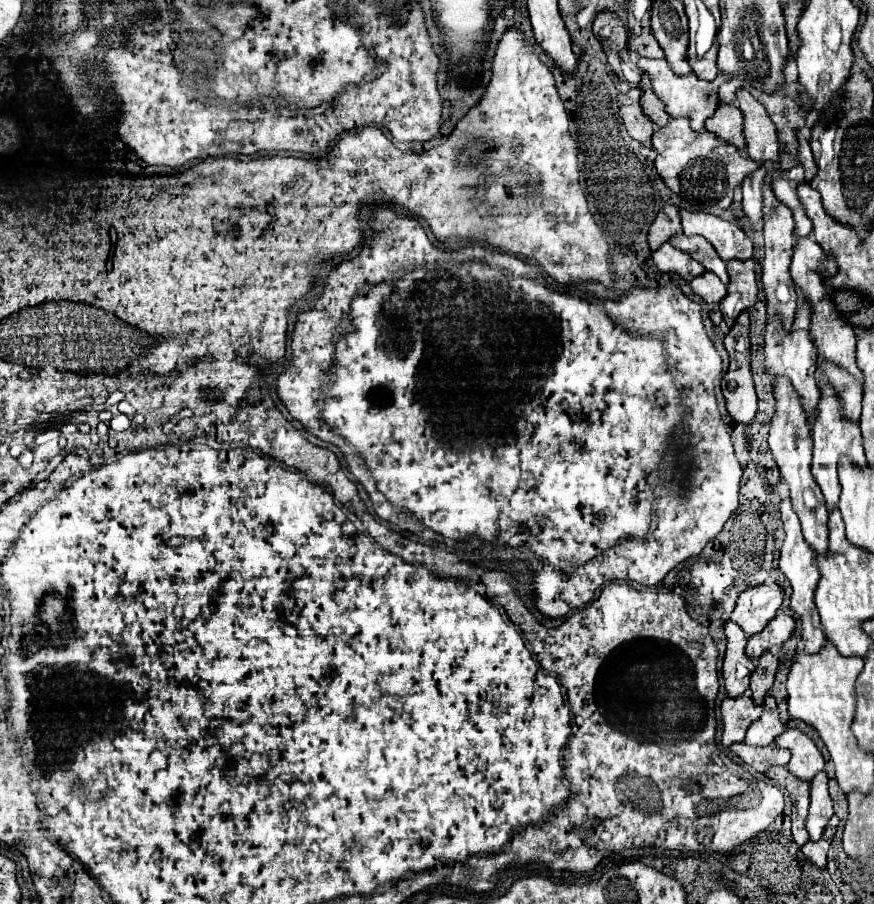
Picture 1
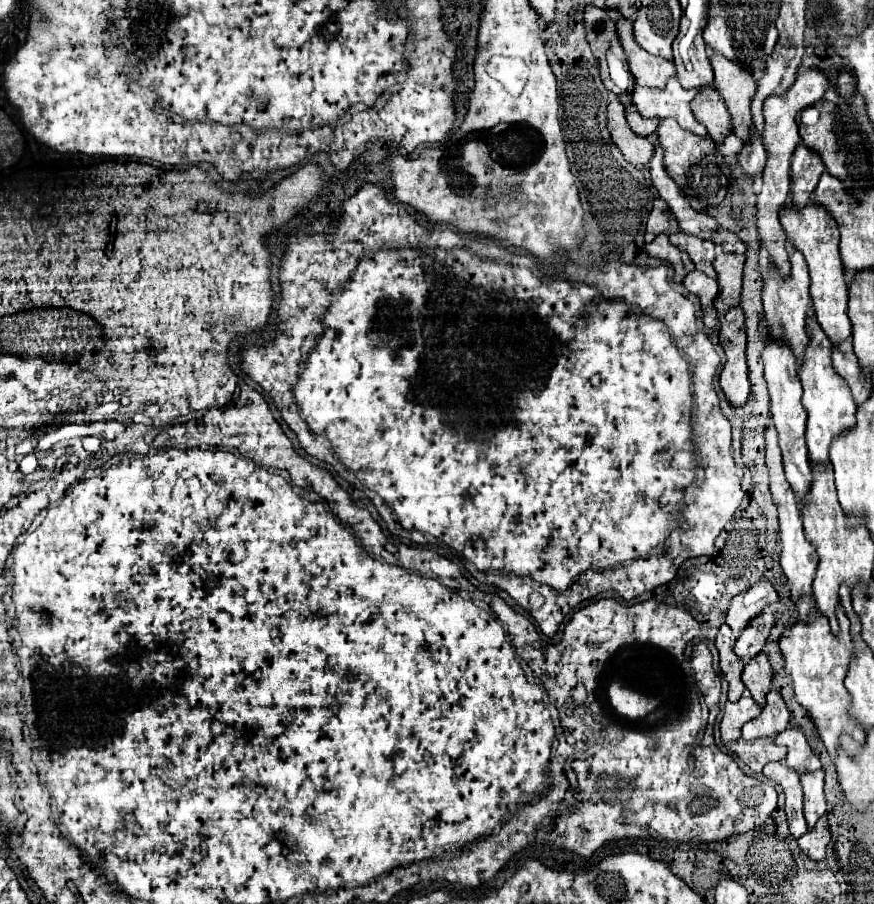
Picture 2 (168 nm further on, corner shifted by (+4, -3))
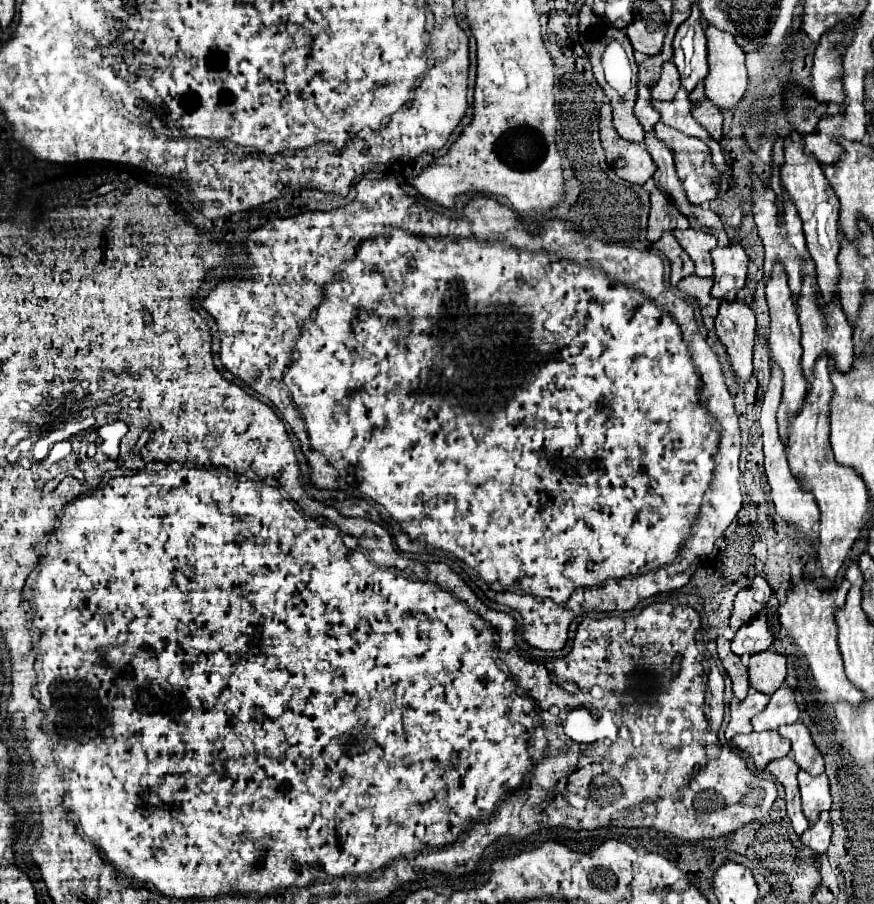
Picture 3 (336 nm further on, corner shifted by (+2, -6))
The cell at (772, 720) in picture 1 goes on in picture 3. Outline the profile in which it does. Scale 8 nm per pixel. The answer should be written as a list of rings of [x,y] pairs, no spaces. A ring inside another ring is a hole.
[[[782,686],[772,694],[766,710],[762,710],[756,718],[752,718],[752,726],[756,732],[778,730],[782,724],[794,724],[796,720],[798,720],[798,706],[794,694],[788,686]]]

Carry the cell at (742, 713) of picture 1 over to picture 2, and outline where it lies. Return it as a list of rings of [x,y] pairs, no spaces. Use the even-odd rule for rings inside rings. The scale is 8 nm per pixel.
[[[742,697],[736,703],[726,701],[724,705],[724,717],[720,723],[720,733],[722,733],[722,741],[730,743],[730,741],[738,741],[740,739],[740,729],[744,723],[748,723],[750,719],[760,715],[760,707],[752,697]]]

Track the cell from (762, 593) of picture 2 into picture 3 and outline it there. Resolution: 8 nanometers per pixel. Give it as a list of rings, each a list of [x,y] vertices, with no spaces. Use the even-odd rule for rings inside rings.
[[[756,576],[748,588],[736,594],[730,628],[736,632],[744,622],[748,622],[752,616],[756,616],[756,612],[760,612],[766,606],[770,596],[772,596],[772,590],[768,582],[762,576]]]

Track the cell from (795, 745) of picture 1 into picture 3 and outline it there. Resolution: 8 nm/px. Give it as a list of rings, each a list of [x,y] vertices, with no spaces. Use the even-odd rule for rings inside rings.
[[[802,722],[780,726],[778,734],[792,742],[792,756],[802,770],[806,770],[812,776],[824,772],[824,758],[820,756],[808,728]]]

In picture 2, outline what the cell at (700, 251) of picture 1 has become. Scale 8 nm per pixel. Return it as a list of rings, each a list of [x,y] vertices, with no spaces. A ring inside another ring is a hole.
[[[676,233],[676,235],[670,235],[670,243],[682,251],[686,251],[690,255],[690,259],[694,261],[696,269],[698,271],[704,271],[706,275],[710,277],[716,277],[716,271],[714,271],[714,257],[716,257],[716,247],[714,243],[706,241],[706,239],[698,239],[698,237],[692,237],[692,235],[686,235],[686,233]]]

